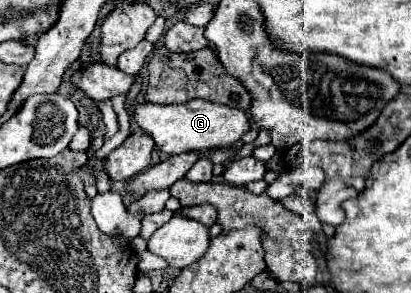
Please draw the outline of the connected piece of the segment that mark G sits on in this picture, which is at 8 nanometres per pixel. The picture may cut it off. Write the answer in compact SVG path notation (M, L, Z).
M190 100L184 104L140 104L134 108L136 124L148 132L154 140L158 150L168 156L182 154L182 152L206 152L214 148L230 148L234 146L244 132L250 130L248 116L244 110L236 110L224 104L214 104L208 100Z

